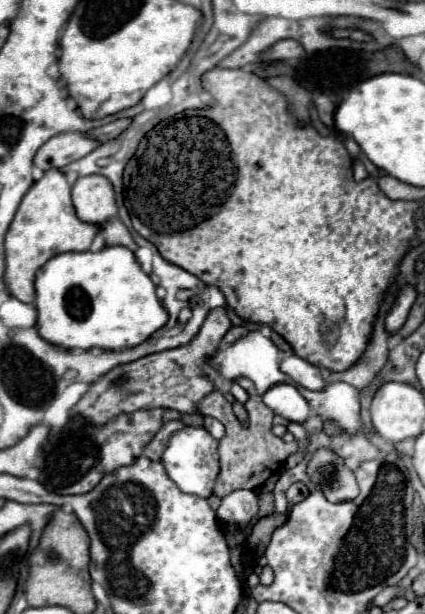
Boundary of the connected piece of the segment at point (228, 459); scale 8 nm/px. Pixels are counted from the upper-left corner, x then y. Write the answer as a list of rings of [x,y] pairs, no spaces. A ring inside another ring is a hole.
[[[217,390],[203,398],[203,402],[199,404],[199,412],[205,414],[205,416],[217,418],[225,426],[225,436],[219,440],[219,468],[221,470],[219,470],[215,490],[213,490],[213,494],[217,494],[219,498],[223,498],[229,492],[239,490],[239,488],[257,488],[257,486],[261,486],[275,470],[279,470],[283,466],[287,456],[297,452],[295,444],[285,444],[269,428],[267,428],[267,434],[263,434],[263,432],[253,434],[251,430],[243,428],[241,422],[235,418],[233,410],[231,410],[231,404]]]

